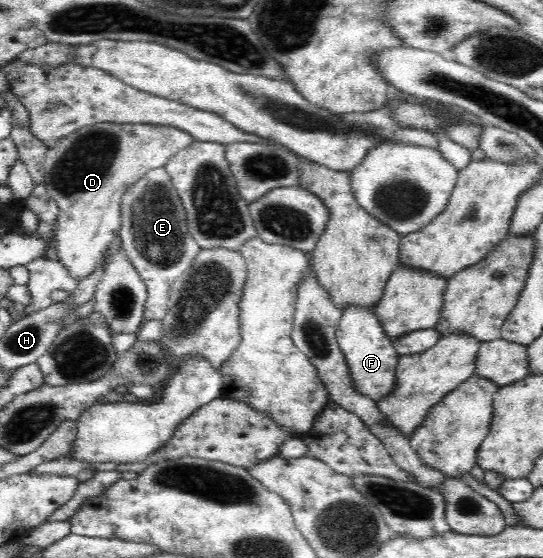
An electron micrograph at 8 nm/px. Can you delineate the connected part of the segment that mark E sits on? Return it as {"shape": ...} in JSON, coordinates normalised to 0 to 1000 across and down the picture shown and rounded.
{"shape":[[[302,297],[280,303],[265,317],[260,317],[258,324],[252,324],[230,342],[221,378],[225,398],[219,423],[227,444],[230,444],[238,466],[245,470],[245,478],[254,486],[273,518],[265,547],[265,573],[298,573],[308,565],[311,518],[315,518],[319,504],[354,478],[359,461],[370,453],[372,444],[348,416],[341,369],[331,364],[326,339],[319,333],[317,319]]]}

